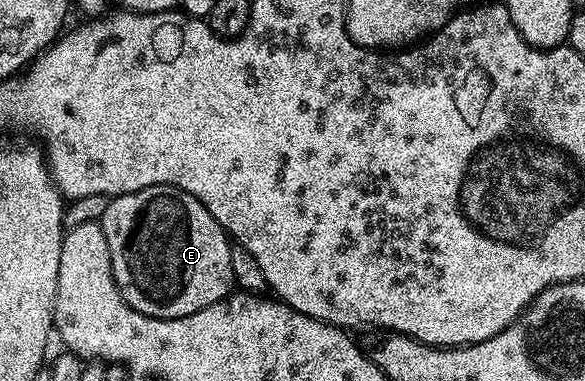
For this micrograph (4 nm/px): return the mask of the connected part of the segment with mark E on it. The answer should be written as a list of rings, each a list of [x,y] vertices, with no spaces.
[[[151,186],[150,188],[142,188],[138,192],[115,195],[109,201],[106,212],[98,221],[102,232],[106,236],[106,244],[110,248],[112,275],[116,281],[120,298],[130,308],[134,308],[151,318],[181,318],[182,316],[190,316],[218,300],[227,298],[233,289],[234,283],[232,280],[232,269],[230,268],[230,252],[232,251],[233,243],[228,235],[225,234],[224,229],[218,224],[218,220],[214,220],[214,216],[210,216],[210,212],[206,212],[204,205],[194,196],[190,196],[184,190],[177,188],[177,186]]]

